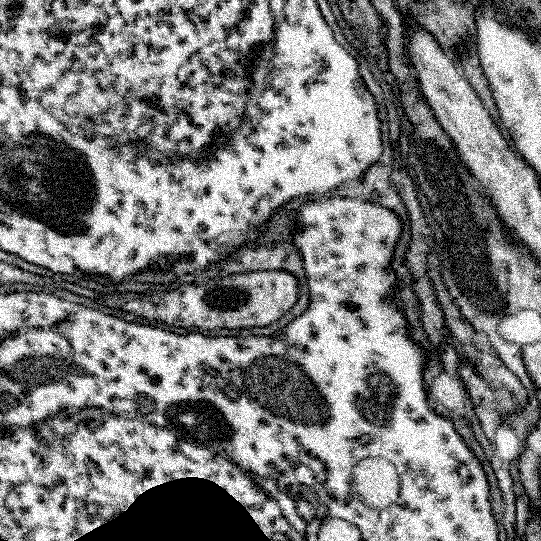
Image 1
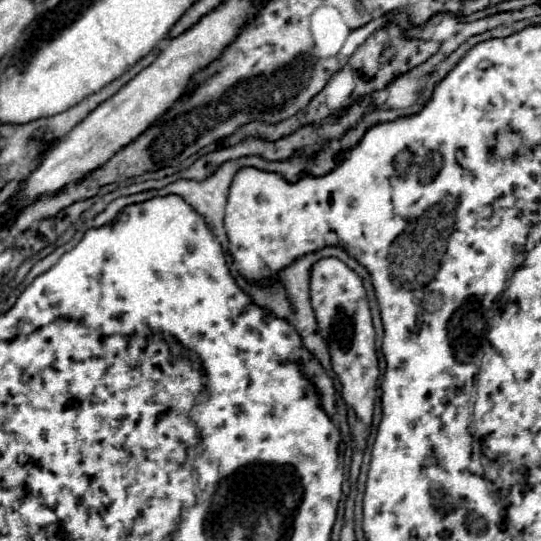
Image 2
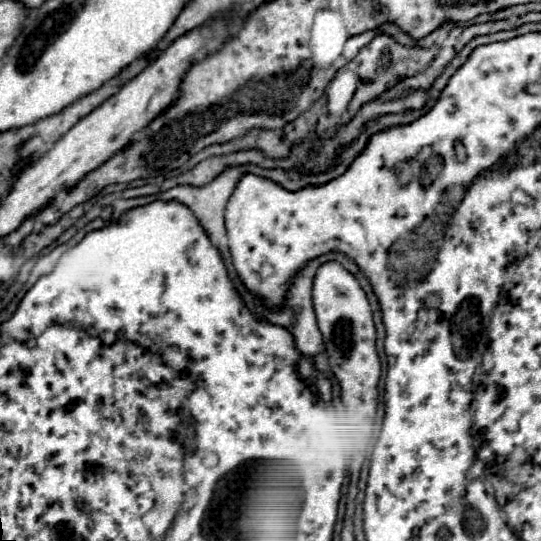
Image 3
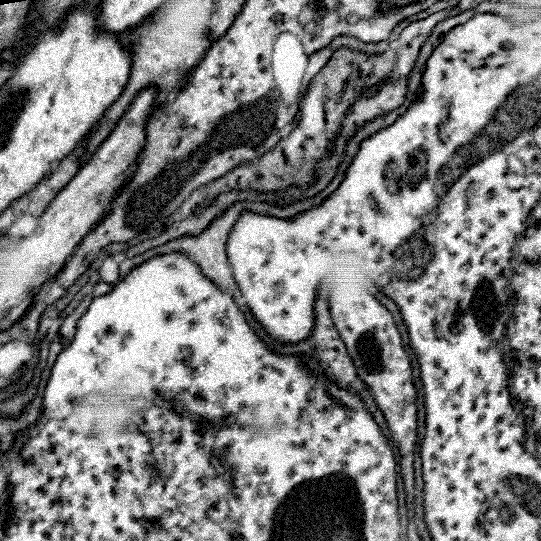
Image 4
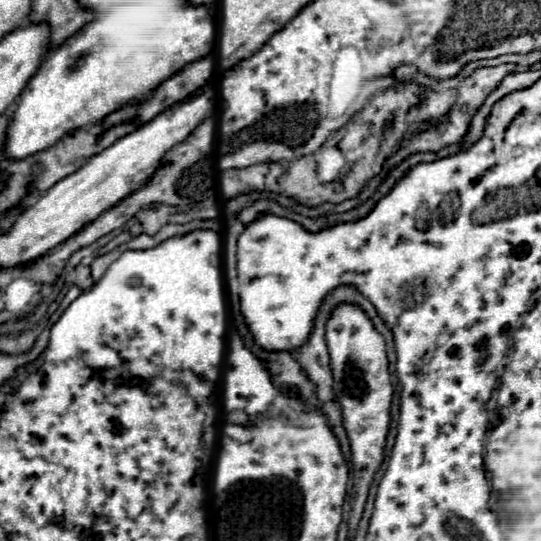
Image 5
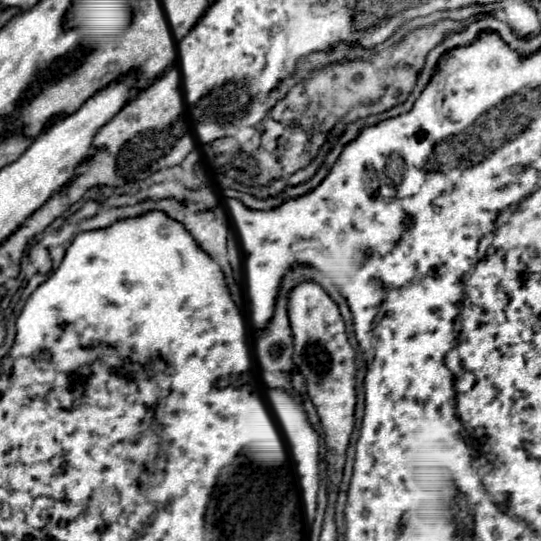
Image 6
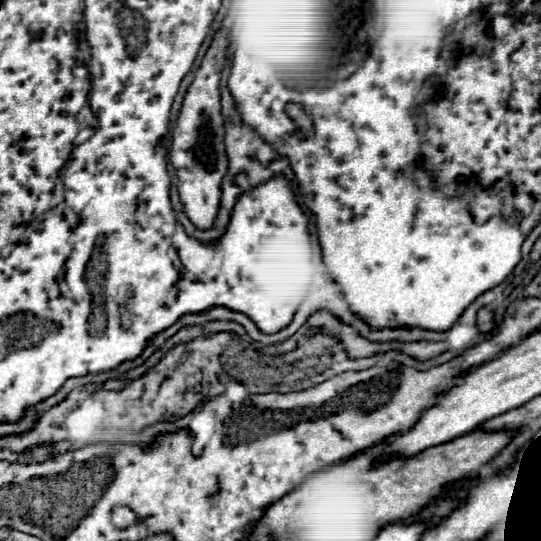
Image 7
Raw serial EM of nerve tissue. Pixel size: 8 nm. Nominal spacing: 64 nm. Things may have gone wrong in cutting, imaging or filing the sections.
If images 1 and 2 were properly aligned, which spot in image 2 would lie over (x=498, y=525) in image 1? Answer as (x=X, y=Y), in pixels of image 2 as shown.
(x=526, y=20)

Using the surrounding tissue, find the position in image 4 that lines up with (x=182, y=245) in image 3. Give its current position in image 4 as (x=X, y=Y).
(x=190, y=288)

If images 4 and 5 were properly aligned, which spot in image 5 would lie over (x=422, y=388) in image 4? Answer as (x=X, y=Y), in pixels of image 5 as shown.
(x=396, y=418)

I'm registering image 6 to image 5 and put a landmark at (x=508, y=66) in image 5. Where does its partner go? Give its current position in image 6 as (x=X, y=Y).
(x=439, y=16)

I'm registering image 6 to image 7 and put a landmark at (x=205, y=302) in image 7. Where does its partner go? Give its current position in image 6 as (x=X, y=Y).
(x=295, y=218)

